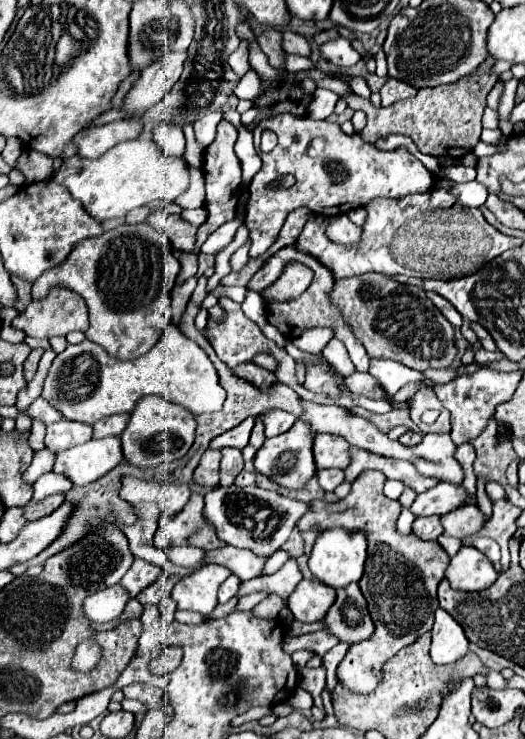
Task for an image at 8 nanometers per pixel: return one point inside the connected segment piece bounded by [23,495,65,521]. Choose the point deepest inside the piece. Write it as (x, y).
(34, 510)

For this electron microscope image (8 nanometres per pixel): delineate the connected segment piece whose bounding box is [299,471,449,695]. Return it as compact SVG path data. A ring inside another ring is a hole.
M379 471L361 473L351 483L351 493L335 503L311 501L311 511L299 519L301 531L323 533L327 529L347 529L361 531L367 537L367 565L359 581L359 587L369 603L369 611L375 623L375 633L371 639L353 645L345 659L337 667L337 681L347 685L347 689L367 695L373 693L381 679L385 663L405 645L413 643L419 635L431 631L433 613L437 603L437 585L449 565L447 553L437 541L423 541L417 535L399 535L395 531L395 501L383 495L383 483L387 477Z

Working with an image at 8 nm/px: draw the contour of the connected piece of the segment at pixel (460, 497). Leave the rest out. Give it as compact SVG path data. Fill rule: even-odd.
M437 483L435 487L419 493L409 509L415 517L443 515L443 513L449 513L451 509L459 507L465 501L467 501L467 493L465 493L463 485Z

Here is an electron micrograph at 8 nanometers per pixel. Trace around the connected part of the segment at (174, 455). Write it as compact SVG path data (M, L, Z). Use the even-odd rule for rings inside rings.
M147 395L141 397L131 413L127 429L121 433L123 457L129 465L139 469L157 469L163 463L183 459L195 439L195 419L181 405L171 403L163 397Z

